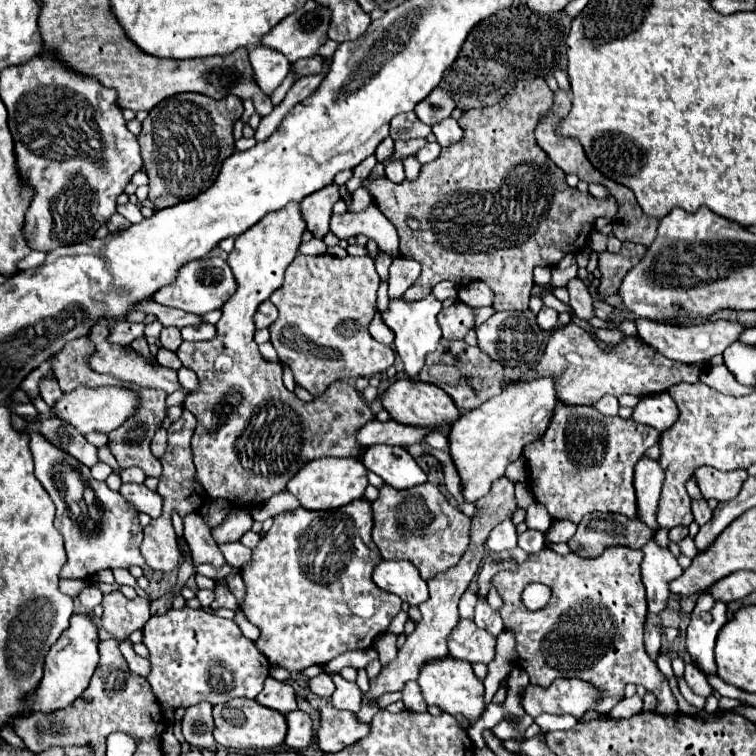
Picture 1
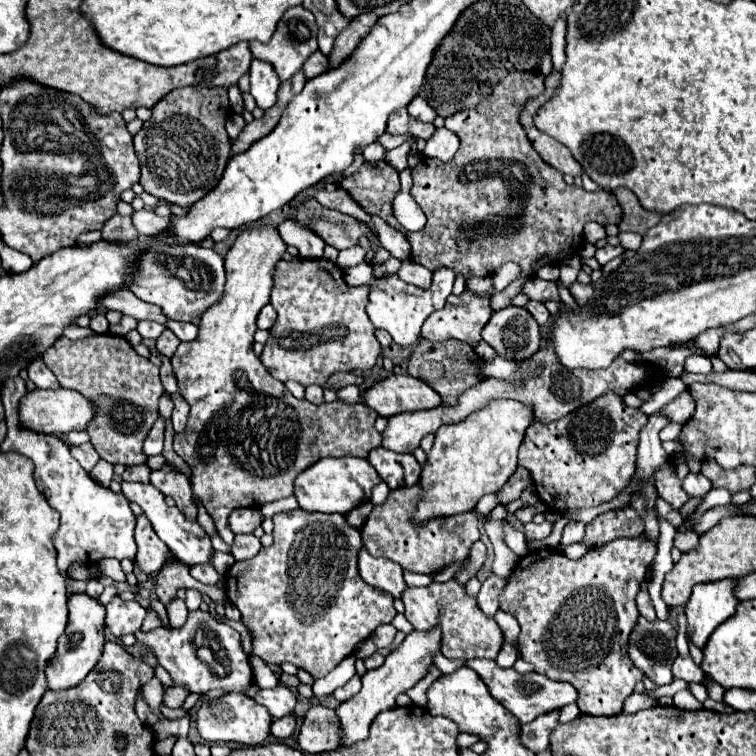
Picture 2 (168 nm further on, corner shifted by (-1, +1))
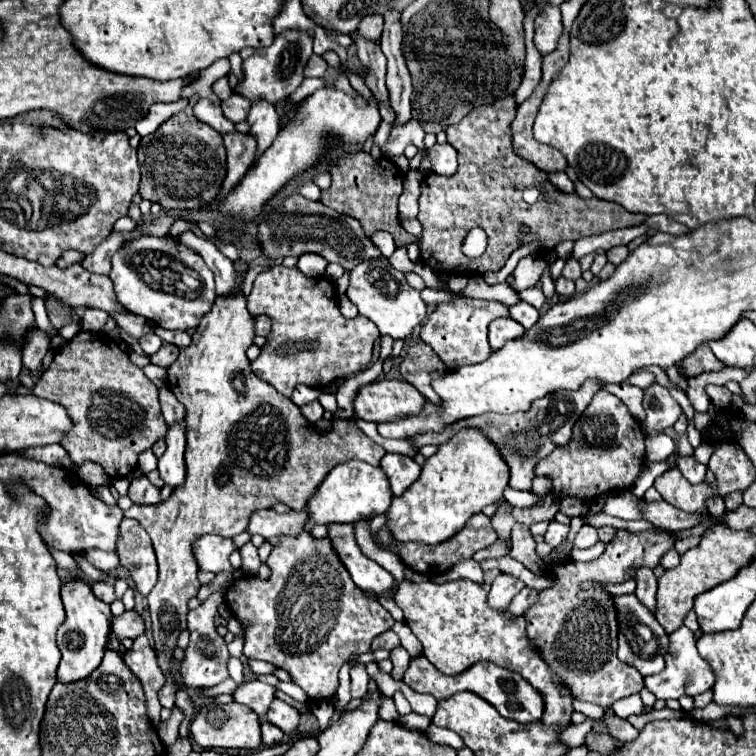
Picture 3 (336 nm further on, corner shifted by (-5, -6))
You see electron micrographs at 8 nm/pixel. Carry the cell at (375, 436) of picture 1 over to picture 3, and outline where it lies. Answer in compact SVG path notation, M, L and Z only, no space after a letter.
M590 379L590 381L584 381L584 385L576 391L556 391L552 395L536 399L528 411L518 411L512 415L478 415L472 419L458 419L454 423L444 425L444 429L440 433L426 431L426 433L418 433L414 437L408 437L408 441L414 445L414 449L420 449L422 445L428 445L428 443L442 445L462 427L480 427L500 447L500 453L504 453L504 459L512 471L510 487L520 489L520 491L530 491L532 479L534 479L532 467L540 459L544 459L544 455L548 455L548 451L552 451L558 445L568 443L568 439L572 435L574 421L582 415L582 411L588 407L592 397L600 389L602 389L602 381Z

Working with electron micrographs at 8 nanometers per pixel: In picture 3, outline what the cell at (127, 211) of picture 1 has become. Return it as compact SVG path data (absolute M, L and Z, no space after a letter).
M184 231L176 237L176 241L180 245L200 253L204 263L214 271L214 275L216 275L216 295L228 295L228 291L232 291L232 287L236 287L236 281L234 281L236 275L234 275L232 261L226 255L222 255L210 239L200 239L192 231Z

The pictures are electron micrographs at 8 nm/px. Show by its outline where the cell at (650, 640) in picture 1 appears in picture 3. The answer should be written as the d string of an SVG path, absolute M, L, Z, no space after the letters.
M642 567L638 573L636 573L636 597L640 599L642 605L646 605L652 613L656 611L656 577L652 573L652 569L648 567Z

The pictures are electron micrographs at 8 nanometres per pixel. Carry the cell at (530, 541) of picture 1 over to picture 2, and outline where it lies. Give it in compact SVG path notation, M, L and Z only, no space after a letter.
M530 522L524 526L524 534L528 540L544 540L550 536L550 532L552 532L552 522L542 522L542 524Z

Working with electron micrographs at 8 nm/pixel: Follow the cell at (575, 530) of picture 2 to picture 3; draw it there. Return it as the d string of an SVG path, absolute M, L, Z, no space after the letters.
M582 525L582 529L578 531L578 535L576 535L576 539L574 539L574 547L578 547L578 549L588 549L588 547L592 547L596 541L598 541L596 529L590 527L590 525Z

